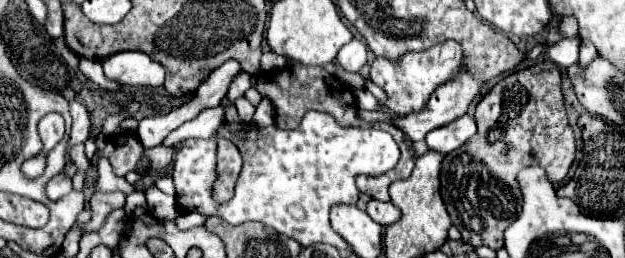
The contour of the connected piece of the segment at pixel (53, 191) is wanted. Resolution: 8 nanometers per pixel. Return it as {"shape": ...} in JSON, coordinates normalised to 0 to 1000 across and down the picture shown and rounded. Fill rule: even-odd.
{"shape":[[[102,674],[86,682],[86,690],[74,713],[74,760],[77,760],[80,775],[99,767],[99,760],[106,760],[112,736],[115,736],[115,713],[112,713],[109,690],[102,690]]]}

